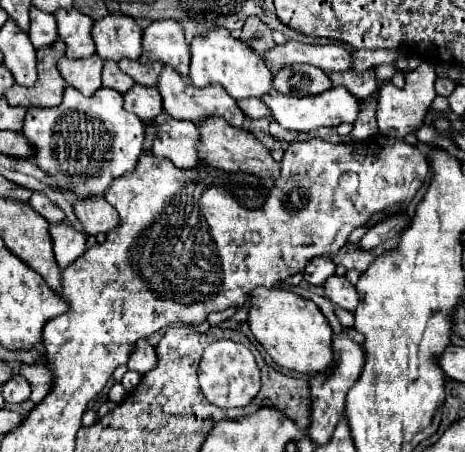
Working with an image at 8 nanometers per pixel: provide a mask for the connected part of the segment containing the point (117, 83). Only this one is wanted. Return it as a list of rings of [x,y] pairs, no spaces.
[[[106,61],[104,71],[102,71],[102,85],[116,89],[120,93],[126,93],[128,89],[134,87],[134,81],[132,81],[132,77],[128,77],[126,73],[120,71],[116,61]]]

